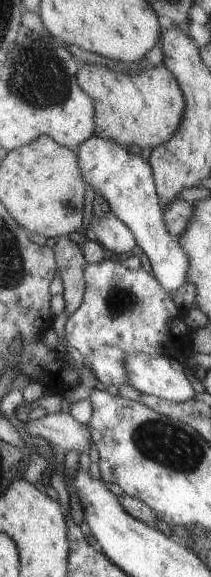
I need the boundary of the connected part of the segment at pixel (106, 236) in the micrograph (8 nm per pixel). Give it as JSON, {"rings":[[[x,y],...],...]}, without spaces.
{"rings":[[[111,210],[101,219],[94,220],[92,224],[96,239],[105,249],[113,251],[116,255],[129,253],[137,245],[131,229],[123,221],[117,219]]]}

